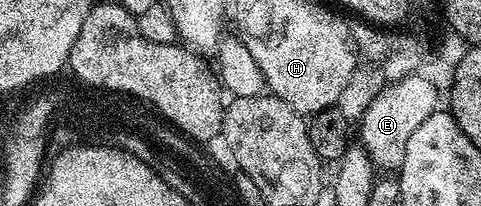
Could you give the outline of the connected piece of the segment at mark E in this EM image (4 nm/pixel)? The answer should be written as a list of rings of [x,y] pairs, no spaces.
[[[419,72],[384,85],[362,109],[360,145],[376,167],[398,171],[406,154],[408,139],[434,112],[438,111],[441,92]]]

